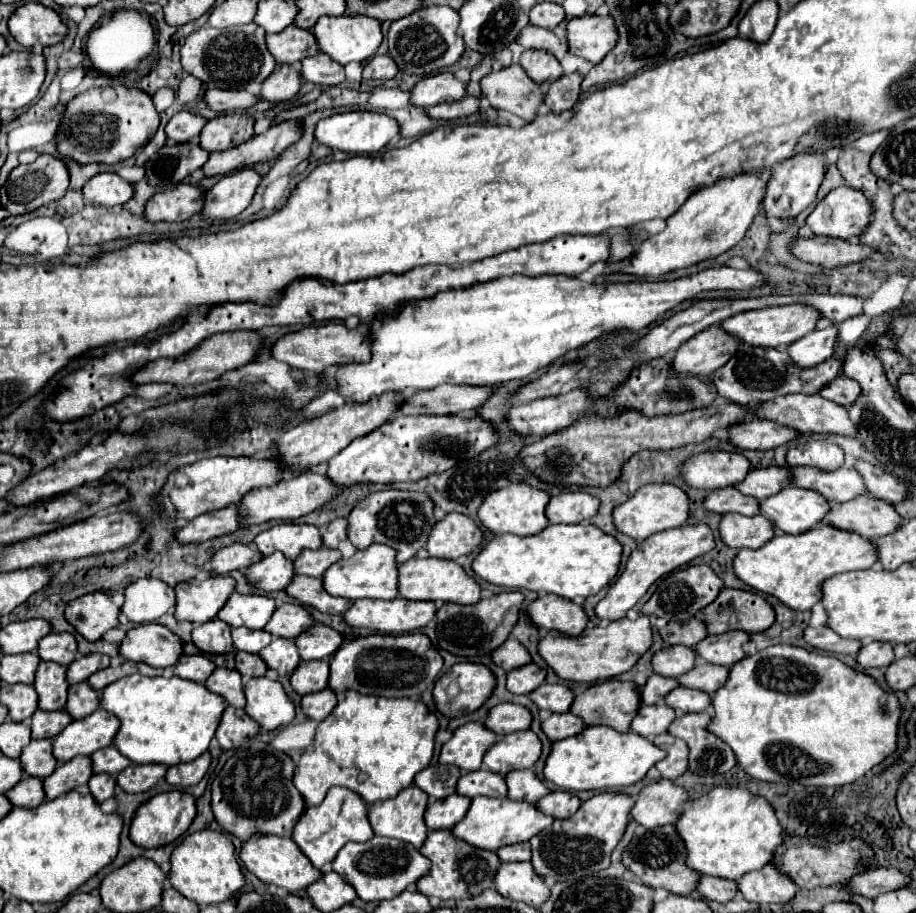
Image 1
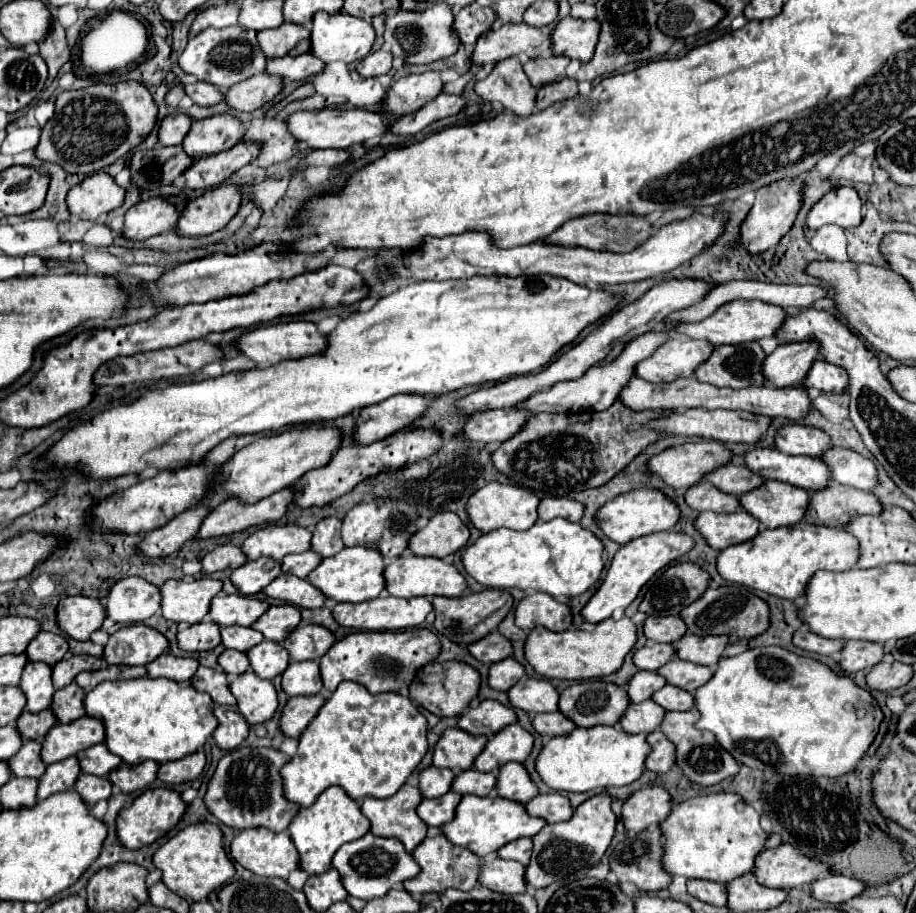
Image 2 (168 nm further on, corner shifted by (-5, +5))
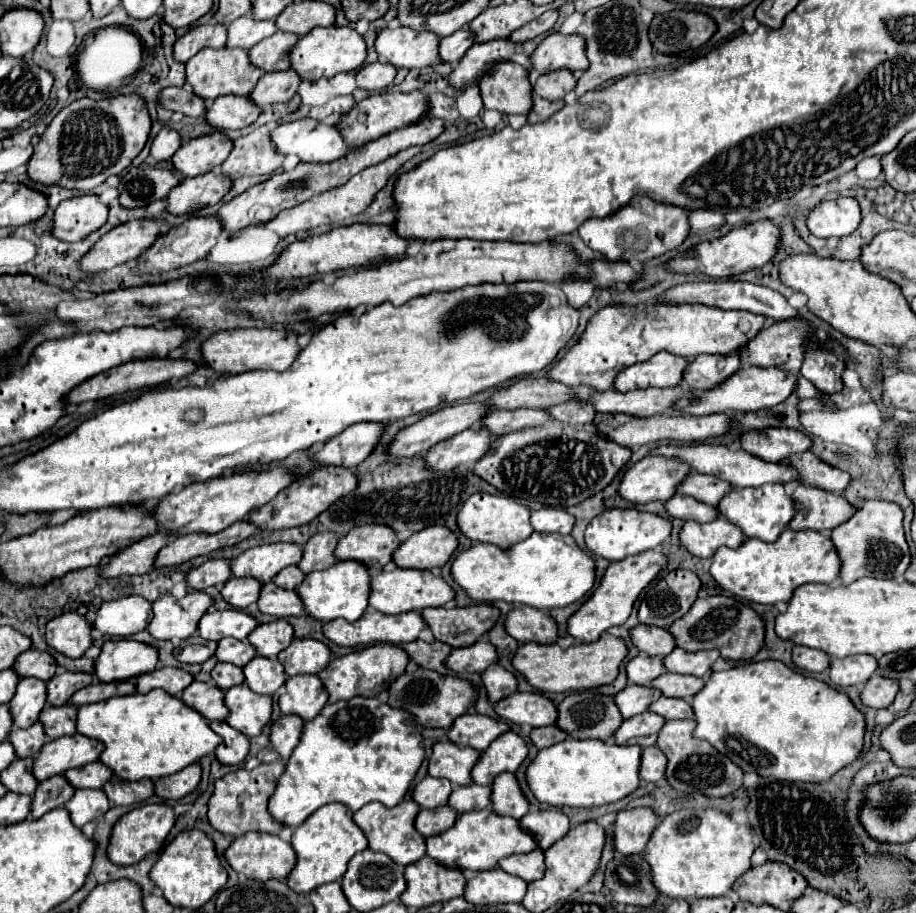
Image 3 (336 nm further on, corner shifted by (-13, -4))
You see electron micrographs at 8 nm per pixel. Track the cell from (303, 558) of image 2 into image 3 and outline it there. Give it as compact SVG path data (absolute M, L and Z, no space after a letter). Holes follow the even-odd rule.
M287 566L283 568L275 578L273 582L279 586L279 588L285 588L285 590L295 590L301 582L303 582L305 574L297 568L297 566Z

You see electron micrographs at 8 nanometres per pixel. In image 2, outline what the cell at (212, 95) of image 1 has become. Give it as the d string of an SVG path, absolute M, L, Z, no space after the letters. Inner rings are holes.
M191 83L191 85L185 85L185 93L197 103L197 105L203 105L203 107L213 107L217 103L221 103L225 99L223 91L219 87L213 87L211 83Z

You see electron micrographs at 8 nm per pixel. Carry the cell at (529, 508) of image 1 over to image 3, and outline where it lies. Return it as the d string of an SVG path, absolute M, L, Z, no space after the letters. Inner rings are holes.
M477 492L465 500L461 512L457 512L457 526L471 542L489 542L503 550L509 550L515 542L531 536L533 528L529 524L529 508L513 502L513 498Z

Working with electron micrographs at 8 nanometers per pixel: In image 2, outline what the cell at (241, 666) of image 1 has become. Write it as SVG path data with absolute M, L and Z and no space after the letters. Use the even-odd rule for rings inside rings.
M225 649L221 655L219 655L219 665L221 669L233 679L235 675L241 675L245 671L249 671L249 659L247 659L247 653L243 651L233 651L233 649Z

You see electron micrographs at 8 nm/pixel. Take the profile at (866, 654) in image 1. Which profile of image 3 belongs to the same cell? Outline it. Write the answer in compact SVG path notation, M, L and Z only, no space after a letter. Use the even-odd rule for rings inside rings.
M867 654L831 658L829 662L829 678L835 686L841 686L841 688L865 684L875 670L877 670L877 660Z

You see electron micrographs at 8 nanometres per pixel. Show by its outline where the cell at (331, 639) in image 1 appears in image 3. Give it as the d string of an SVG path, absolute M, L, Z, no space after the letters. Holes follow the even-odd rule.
M313 638L293 640L281 654L279 662L285 668L287 676L297 674L319 674L331 660L329 648Z

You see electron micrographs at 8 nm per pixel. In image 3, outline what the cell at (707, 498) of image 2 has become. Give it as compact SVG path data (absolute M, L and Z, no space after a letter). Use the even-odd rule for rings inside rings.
M681 494L671 496L671 500L665 502L665 510L673 518L693 520L693 522L711 522L711 520L715 520L719 516L715 506L701 504L701 502L693 500L693 498L681 496Z

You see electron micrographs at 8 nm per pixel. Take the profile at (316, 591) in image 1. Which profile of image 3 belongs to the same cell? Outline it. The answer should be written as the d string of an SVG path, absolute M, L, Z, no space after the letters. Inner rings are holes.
M273 582L261 586L261 596L257 600L257 610L261 614L269 614L273 618L289 618L303 616L303 604L295 590L283 590Z

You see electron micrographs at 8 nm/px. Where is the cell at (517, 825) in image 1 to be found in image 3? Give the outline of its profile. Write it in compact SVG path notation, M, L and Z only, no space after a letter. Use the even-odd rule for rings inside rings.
M489 808L457 816L453 828L437 836L429 836L425 844L429 858L453 870L493 870L501 858L519 852L531 852L533 848L537 848L535 840L529 838L525 832L521 832L519 822L515 818L497 816Z

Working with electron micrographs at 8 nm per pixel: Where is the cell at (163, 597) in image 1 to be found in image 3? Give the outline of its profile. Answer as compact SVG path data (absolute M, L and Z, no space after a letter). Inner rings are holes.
M127 596L103 602L93 620L93 628L109 636L131 636L147 628L151 620L151 602L141 596Z

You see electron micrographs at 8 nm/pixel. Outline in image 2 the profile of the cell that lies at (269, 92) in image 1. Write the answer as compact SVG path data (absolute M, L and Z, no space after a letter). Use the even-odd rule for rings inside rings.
M261 73L245 79L245 83L233 85L225 93L225 101L239 111L255 111L269 103L271 99L275 99L281 91L283 91L281 79L273 79L271 75Z

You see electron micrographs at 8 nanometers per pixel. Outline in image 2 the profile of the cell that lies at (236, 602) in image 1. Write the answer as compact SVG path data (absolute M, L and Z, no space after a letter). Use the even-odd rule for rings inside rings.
M219 593L211 603L209 619L221 627L227 627L227 625L251 627L267 609L269 609L269 603L257 597L247 597L239 593L235 595Z

